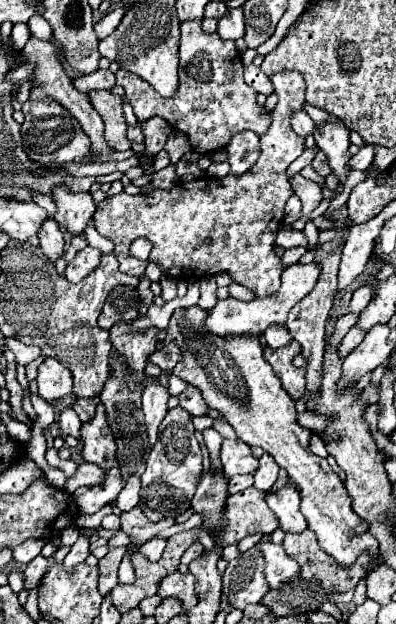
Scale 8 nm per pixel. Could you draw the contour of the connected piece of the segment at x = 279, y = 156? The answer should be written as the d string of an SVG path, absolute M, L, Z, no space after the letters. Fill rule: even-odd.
M291 70L277 72L269 78L279 100L271 112L269 130L259 136L259 158L245 174L227 174L225 178L207 176L175 184L171 190L151 192L149 196L129 196L121 192L97 204L93 216L95 228L115 244L115 256L123 274L139 278L149 262L157 262L171 278L191 280L227 272L233 282L247 286L257 298L277 292L283 266L275 254L275 236L283 224L285 204L293 196L285 170L305 150L305 138L293 132L289 114L301 110L305 104L305 80ZM135 238L147 238L153 244L149 260L139 260L129 254Z

